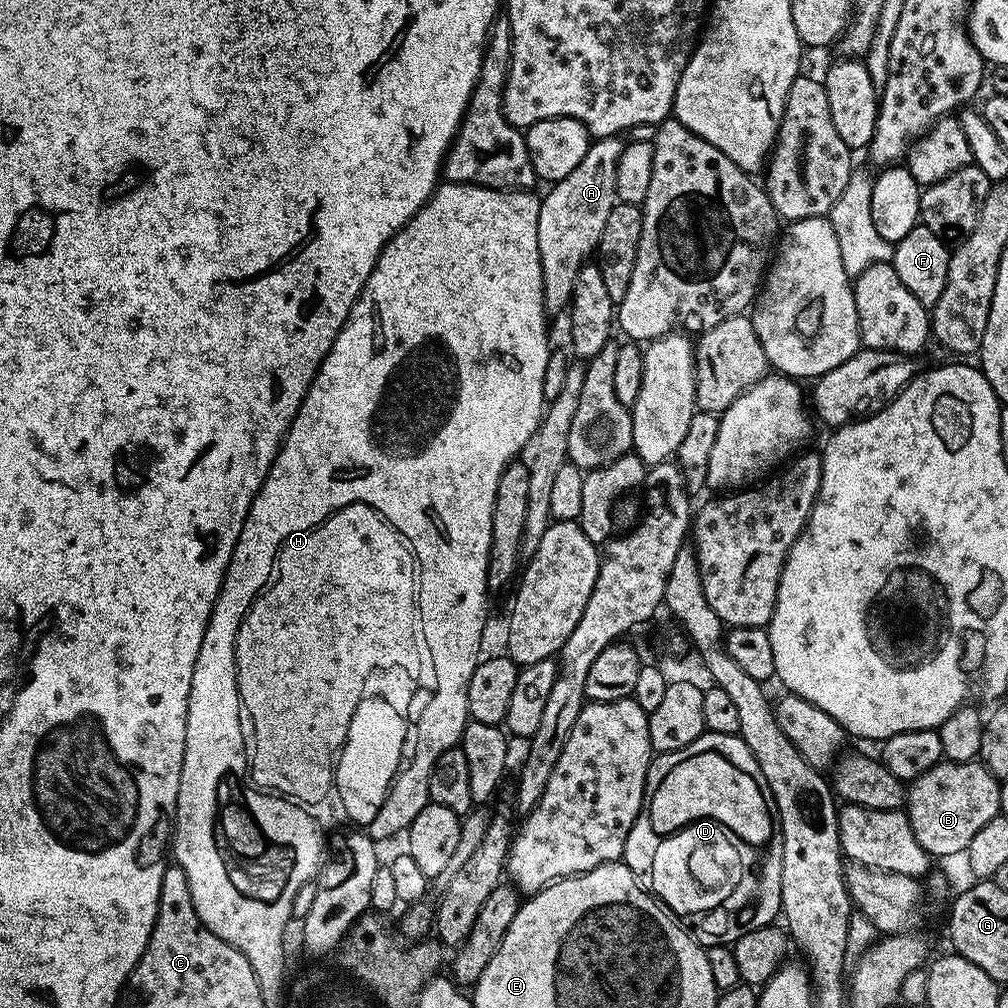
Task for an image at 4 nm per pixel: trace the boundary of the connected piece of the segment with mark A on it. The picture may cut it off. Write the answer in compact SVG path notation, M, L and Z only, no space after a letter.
M596 138L586 150L586 158L566 174L566 178L555 181L552 188L540 200L538 214L538 254L542 266L544 287L544 311L563 313L571 305L574 280L578 270L589 263L602 238L602 229L610 210L616 205L616 175L621 141L616 138Z

